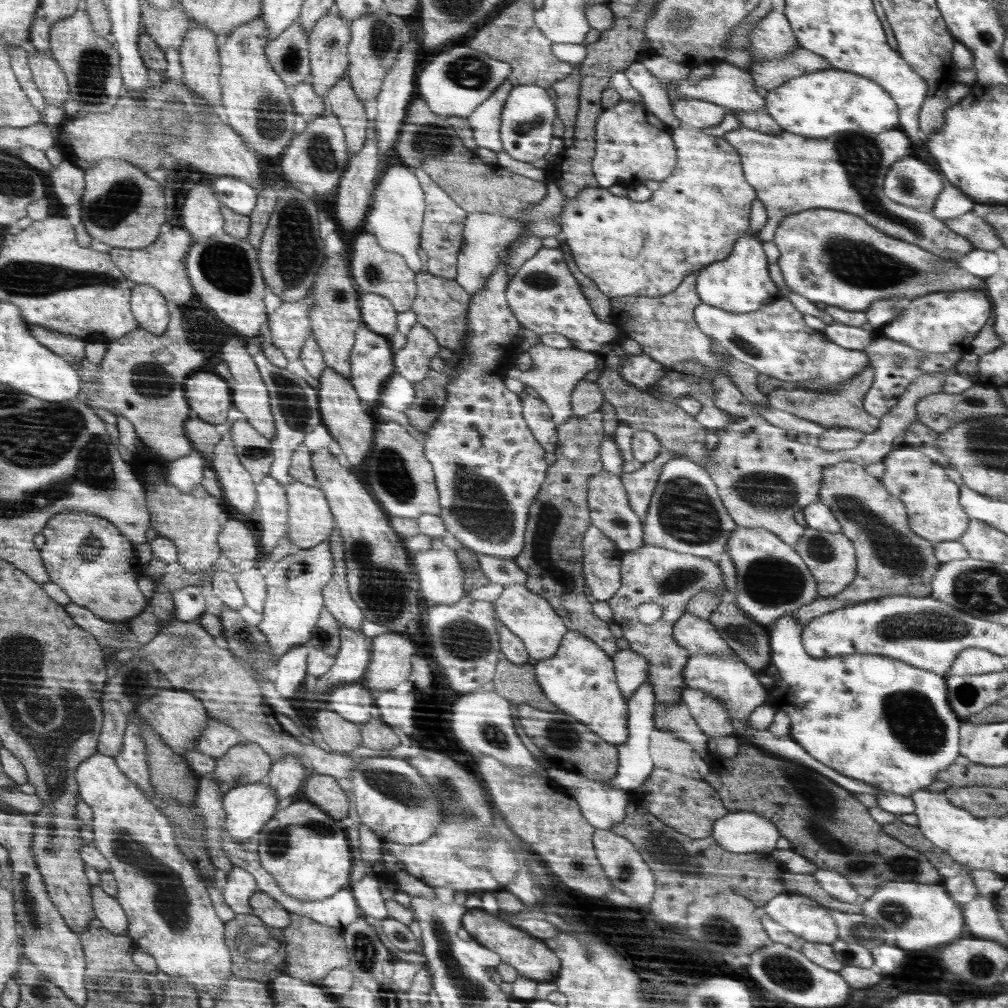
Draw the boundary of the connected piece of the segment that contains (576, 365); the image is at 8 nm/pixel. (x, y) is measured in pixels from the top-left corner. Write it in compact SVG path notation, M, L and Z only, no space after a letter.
M540 341L531 346L527 352L533 358L533 368L525 371L514 369L511 373L520 382L530 386L532 390L536 390L542 400L549 406L553 421L560 427L571 418L570 396L580 379L584 379L588 371L595 369L596 355L595 353L575 349L572 346L567 349L555 349L542 344Z

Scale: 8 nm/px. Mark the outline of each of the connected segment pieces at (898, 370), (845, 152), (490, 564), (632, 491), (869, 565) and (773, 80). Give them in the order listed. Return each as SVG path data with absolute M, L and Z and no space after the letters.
M879 332L864 352L873 366L874 380L868 393L864 396L863 408L876 419L882 418L884 414L891 411L896 406L898 398L904 394L906 387L909 387L909 384L921 374L940 373L944 375L945 381L941 390L944 394L958 394L961 390L972 386L965 383L956 372L953 372L963 356L958 350L946 354L926 353L896 342Z
M742 127L731 130L723 136L738 151L746 182L754 188L757 201L760 201L768 211L768 220L759 232L762 242L773 239L779 222L786 215L796 214L804 210L828 209L855 214L890 236L922 247L932 254L945 256L945 258L964 256L972 248L995 251L997 248L1004 247L993 226L990 226L973 211L968 211L958 218L946 219L944 222L938 220L933 215L932 210L921 211L884 196L882 192L883 182L890 166L913 154L914 151L910 139L899 127L878 134L863 130L848 134L854 136L854 142L842 142L844 138L848 138L848 135L843 133L832 134L828 138L810 138L784 130L780 134L771 135Z
M474 551L489 582L506 585L525 584L527 574L512 558L496 558L494 555Z
M662 448L659 456L654 461L643 464L644 466L640 470L636 470L632 474L623 473L620 475L630 508L642 523L646 518L662 468L672 458L680 458L680 455L677 452Z
M842 462L830 468L822 470L821 485L819 488L819 500L822 501L834 514L834 518L840 523L841 534L852 543L857 560L857 571L854 580L833 597L819 597L811 604L802 606L793 613L801 626L807 625L813 618L818 618L830 611L840 610L859 602L870 599L884 598L906 594L910 596L928 596L931 594L931 580L938 570L941 562L934 556L935 544L916 536L907 519L905 504L898 497L890 494L879 478L869 476L864 467L854 462Z
M799 47L788 52L788 55L782 59L751 63L749 73L755 86L761 86L770 91L793 78L830 68L830 62L826 62L826 58L813 54L811 50Z

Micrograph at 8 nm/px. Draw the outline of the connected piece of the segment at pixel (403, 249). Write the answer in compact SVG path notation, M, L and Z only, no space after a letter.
M398 160L391 162L382 173L382 180L374 193L374 207L370 210L365 224L365 230L376 235L377 242L384 250L399 254L409 262L412 270L418 272L424 270L418 254L426 210L424 193L420 179L408 166L400 164Z

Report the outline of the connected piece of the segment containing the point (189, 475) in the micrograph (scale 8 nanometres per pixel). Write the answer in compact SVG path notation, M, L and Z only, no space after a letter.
M200 451L182 456L168 464L168 483L184 493L192 493L196 486L201 485L204 468L209 459Z

